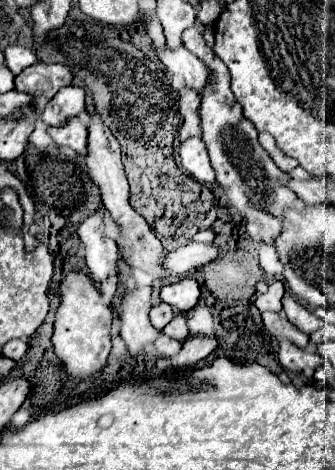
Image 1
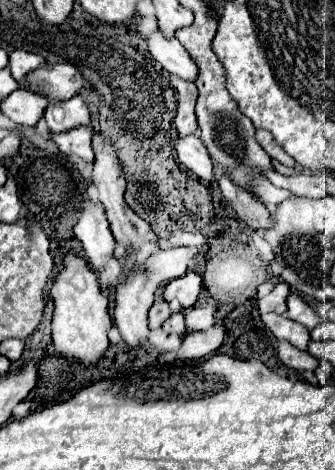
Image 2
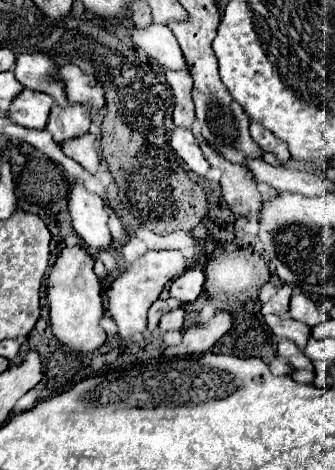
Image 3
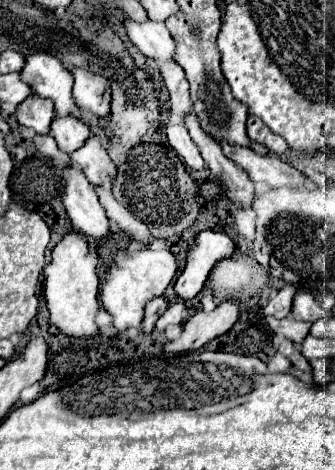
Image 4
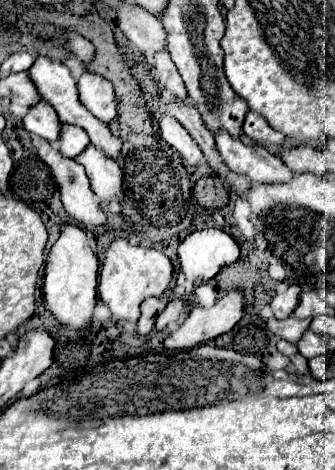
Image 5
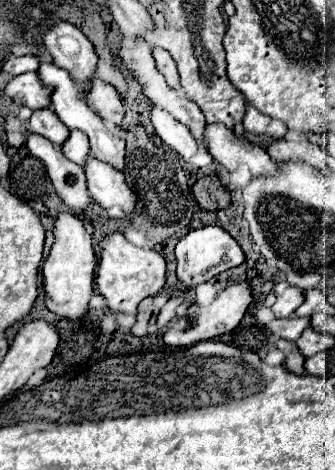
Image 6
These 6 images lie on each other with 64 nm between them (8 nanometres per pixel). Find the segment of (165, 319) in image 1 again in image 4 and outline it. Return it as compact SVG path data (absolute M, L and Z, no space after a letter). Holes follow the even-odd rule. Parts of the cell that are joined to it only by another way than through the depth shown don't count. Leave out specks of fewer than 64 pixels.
M154 298L152 302L148 302L146 304L146 308L144 308L144 322L142 322L142 332L152 332L154 330L154 324L156 324L156 320L164 314L164 310L168 308L168 302L166 302L166 298Z

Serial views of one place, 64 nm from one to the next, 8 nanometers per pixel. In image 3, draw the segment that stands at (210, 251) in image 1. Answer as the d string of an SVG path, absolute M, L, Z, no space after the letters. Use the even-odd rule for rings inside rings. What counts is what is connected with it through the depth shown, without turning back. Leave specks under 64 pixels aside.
M148 250L144 256L134 260L130 266L124 266L114 282L106 290L106 308L118 326L122 338L130 338L136 332L146 330L146 312L152 302L160 296L166 282L178 278L184 272L184 256L180 250Z

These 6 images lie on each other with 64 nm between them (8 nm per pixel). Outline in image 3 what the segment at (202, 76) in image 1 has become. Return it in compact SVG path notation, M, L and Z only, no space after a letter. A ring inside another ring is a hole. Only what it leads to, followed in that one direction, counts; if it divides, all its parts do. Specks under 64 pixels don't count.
M150 24L146 28L134 26L132 40L138 48L142 48L150 58L160 62L164 68L188 70L188 66L184 64L184 56L180 56L180 46L168 26L164 24Z

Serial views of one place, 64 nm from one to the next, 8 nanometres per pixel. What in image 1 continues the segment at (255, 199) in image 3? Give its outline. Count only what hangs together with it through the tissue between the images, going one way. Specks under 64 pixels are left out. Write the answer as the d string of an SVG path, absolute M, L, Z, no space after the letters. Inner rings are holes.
M252 204L248 206L246 220L248 220L248 226L250 226L250 236L254 240L262 240L262 242L268 242L268 244L272 244L272 240L278 236L280 228L282 228L282 222L276 216L272 216L264 210L258 210Z

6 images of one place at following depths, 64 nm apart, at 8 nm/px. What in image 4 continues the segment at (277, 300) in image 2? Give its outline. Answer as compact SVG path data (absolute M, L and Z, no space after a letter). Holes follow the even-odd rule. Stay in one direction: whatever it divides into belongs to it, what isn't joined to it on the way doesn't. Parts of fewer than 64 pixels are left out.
M284 286L282 290L278 290L276 296L270 298L268 306L264 308L264 314L268 316L276 316L276 318L286 318L292 310L292 300L294 300L294 294L296 294L296 288L294 286Z

